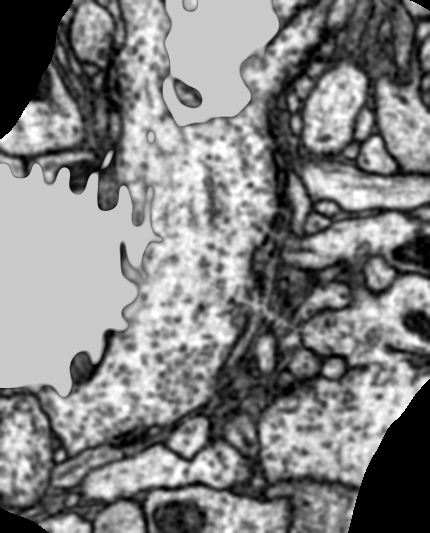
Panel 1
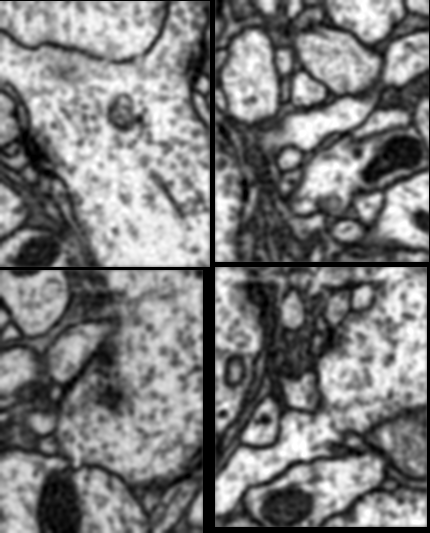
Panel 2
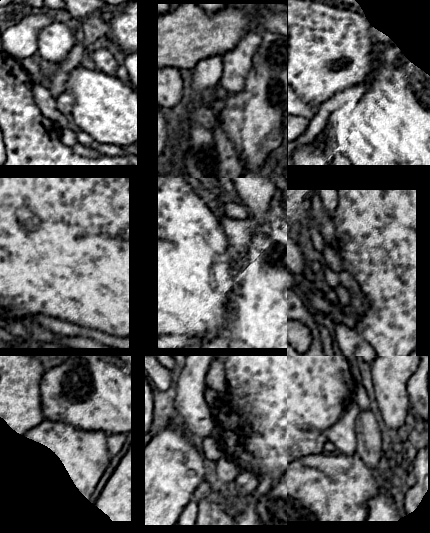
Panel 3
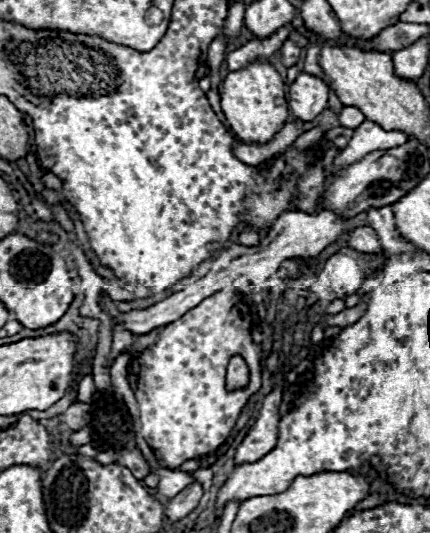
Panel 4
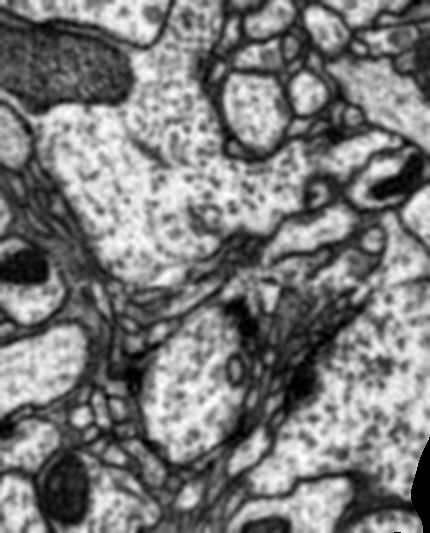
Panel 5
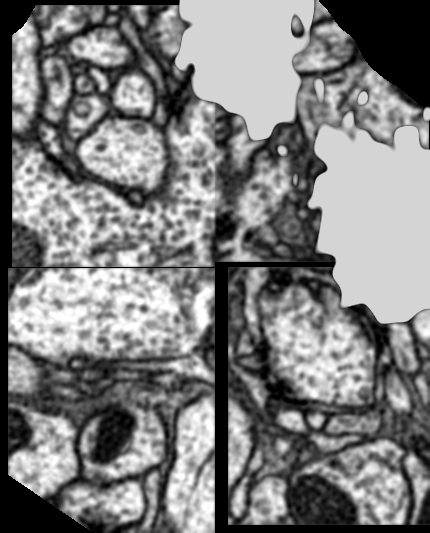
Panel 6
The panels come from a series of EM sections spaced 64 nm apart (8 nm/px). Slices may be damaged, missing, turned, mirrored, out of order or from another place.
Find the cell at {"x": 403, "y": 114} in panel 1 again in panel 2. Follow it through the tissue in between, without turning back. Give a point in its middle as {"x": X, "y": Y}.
{"x": 334, "y": 56}

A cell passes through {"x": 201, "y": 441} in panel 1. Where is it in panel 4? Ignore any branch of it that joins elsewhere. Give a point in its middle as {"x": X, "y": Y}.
{"x": 263, "y": 439}

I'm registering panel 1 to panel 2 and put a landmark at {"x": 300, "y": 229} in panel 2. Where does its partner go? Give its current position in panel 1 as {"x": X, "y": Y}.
{"x": 307, "y": 276}

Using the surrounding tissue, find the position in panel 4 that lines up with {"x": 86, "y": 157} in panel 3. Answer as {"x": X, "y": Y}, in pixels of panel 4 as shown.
{"x": 204, "y": 111}

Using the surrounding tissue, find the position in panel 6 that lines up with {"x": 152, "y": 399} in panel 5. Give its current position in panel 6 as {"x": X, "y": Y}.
{"x": 302, "y": 384}

